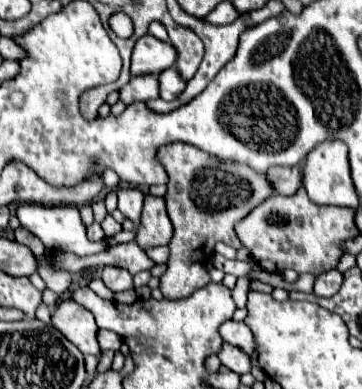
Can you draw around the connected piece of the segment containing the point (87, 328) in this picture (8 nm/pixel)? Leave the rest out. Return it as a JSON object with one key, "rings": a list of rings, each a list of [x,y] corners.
{"rings":[[[64,299],[52,313],[52,325],[84,355],[100,355],[100,347],[96,341],[98,327],[94,323],[94,317],[76,301]]]}

